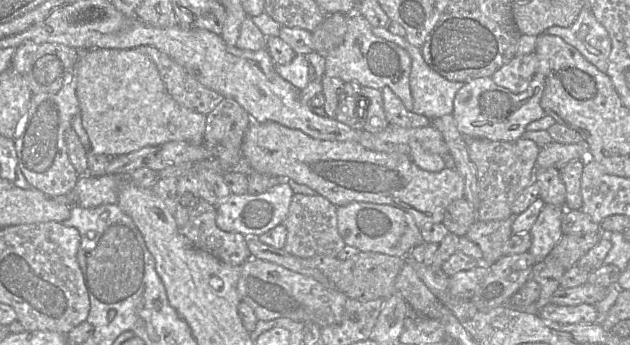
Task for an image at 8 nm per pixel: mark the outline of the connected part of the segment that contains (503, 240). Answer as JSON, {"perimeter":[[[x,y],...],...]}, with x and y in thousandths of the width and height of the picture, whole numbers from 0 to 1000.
{"perimeter":[[[813,620],[800,638],[757,635],[743,664],[738,684],[762,716],[765,754],[771,762],[786,762],[798,739],[798,719],[814,678],[811,652],[816,629]]]}

